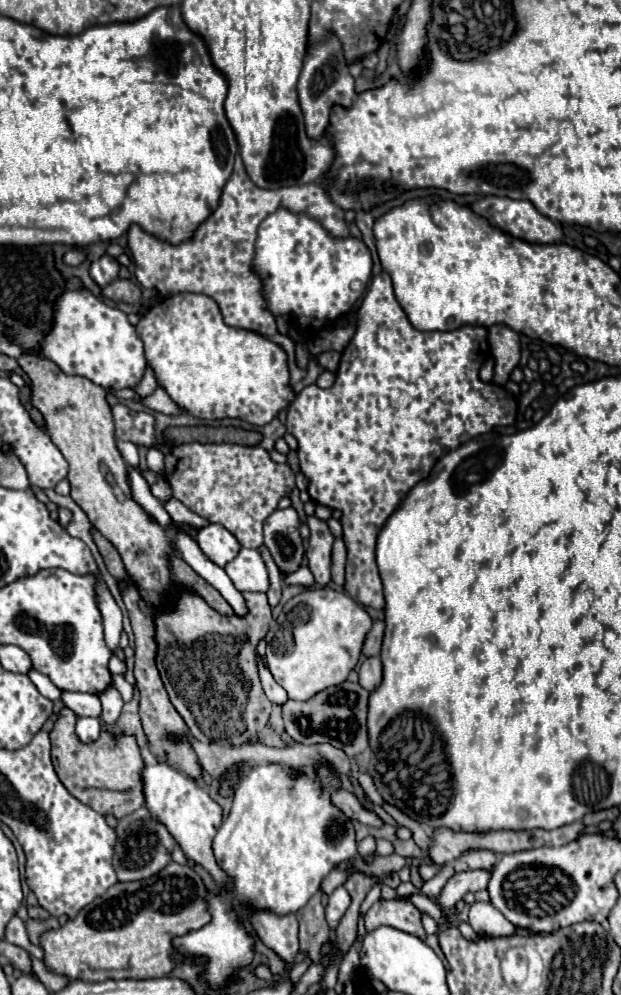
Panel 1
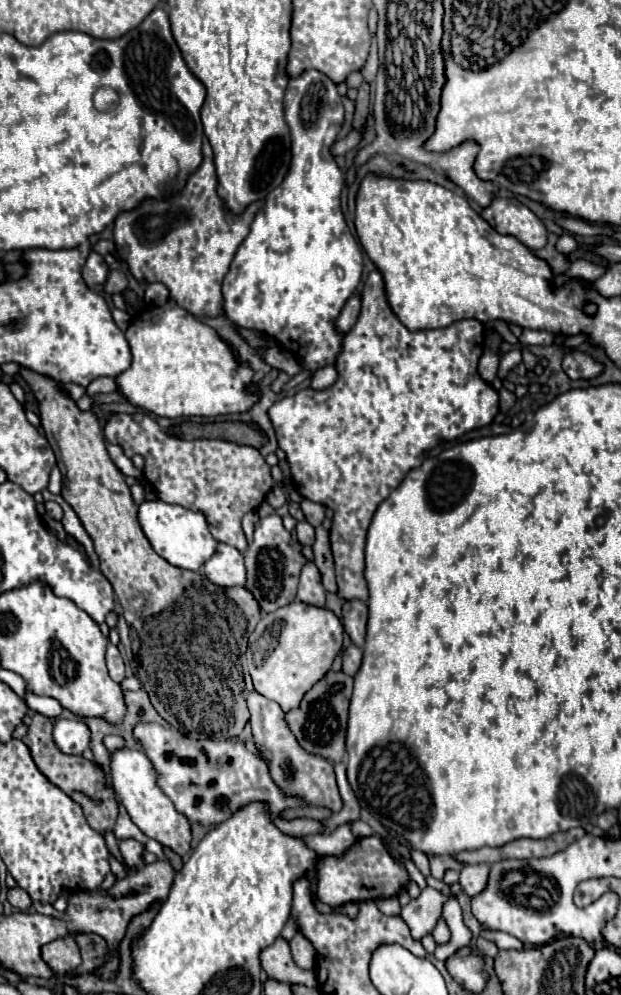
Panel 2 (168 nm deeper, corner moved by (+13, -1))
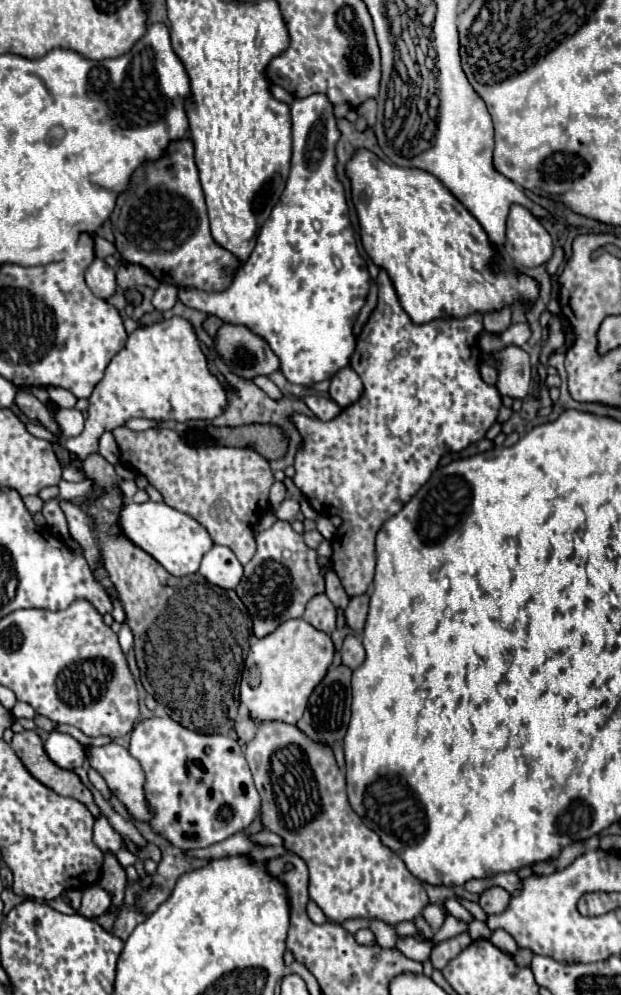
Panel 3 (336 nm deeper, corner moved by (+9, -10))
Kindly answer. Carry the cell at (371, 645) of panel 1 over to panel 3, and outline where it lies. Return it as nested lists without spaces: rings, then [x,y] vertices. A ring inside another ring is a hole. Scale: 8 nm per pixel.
[[[361,594],[361,596],[351,598],[349,606],[345,608],[345,620],[347,620],[347,626],[355,634],[363,634],[367,612],[369,612],[369,594]]]

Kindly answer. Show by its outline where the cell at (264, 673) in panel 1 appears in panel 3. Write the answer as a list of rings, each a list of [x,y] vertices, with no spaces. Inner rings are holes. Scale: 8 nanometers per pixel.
[[[257,722],[257,734],[255,738],[247,744],[247,750],[245,750],[245,758],[251,766],[251,772],[253,772],[253,780],[255,780],[255,786],[261,794],[261,820],[263,824],[273,830],[275,834],[283,836],[285,840],[285,848],[289,848],[293,854],[301,856],[309,868],[309,896],[313,902],[319,904],[319,908],[329,916],[331,922],[343,922],[347,918],[379,918],[379,920],[385,920],[389,924],[395,924],[395,922],[403,922],[403,920],[413,920],[415,916],[421,914],[421,908],[429,902],[427,894],[425,894],[425,888],[421,886],[421,882],[407,870],[405,862],[387,846],[383,846],[381,838],[369,830],[363,820],[355,814],[355,810],[349,806],[347,802],[347,792],[345,792],[345,776],[339,772],[337,764],[335,764],[335,758],[333,758],[333,752],[329,746],[323,746],[323,744],[317,744],[313,740],[309,740],[297,726],[291,726],[291,724],[285,724],[285,722]]]

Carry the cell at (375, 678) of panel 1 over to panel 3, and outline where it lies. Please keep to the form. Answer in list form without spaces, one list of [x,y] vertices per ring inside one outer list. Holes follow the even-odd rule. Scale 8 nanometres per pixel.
[[[347,636],[345,638],[343,648],[341,648],[341,658],[343,658],[343,664],[351,670],[357,670],[363,664],[365,650],[363,650],[359,636]]]

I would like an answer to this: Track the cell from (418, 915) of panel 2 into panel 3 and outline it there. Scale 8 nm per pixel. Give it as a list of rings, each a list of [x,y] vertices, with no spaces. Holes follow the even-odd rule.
[[[405,936],[405,938],[399,938],[397,940],[397,948],[407,956],[407,958],[413,958],[413,960],[419,960],[419,962],[425,962],[433,950],[433,940],[431,938],[425,938],[425,936]]]

